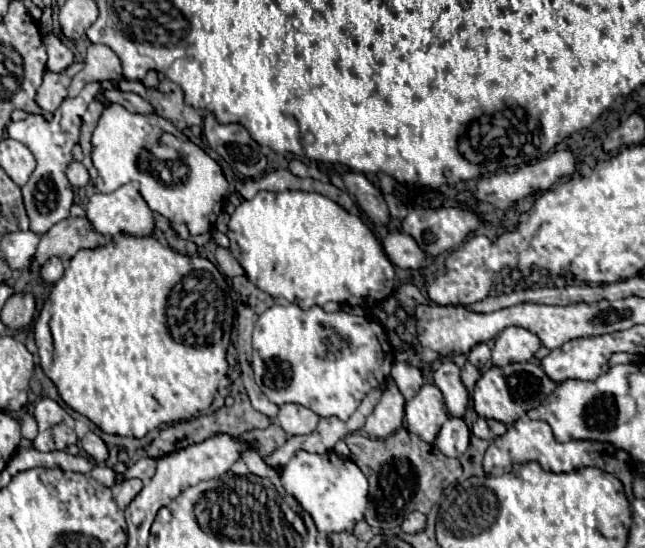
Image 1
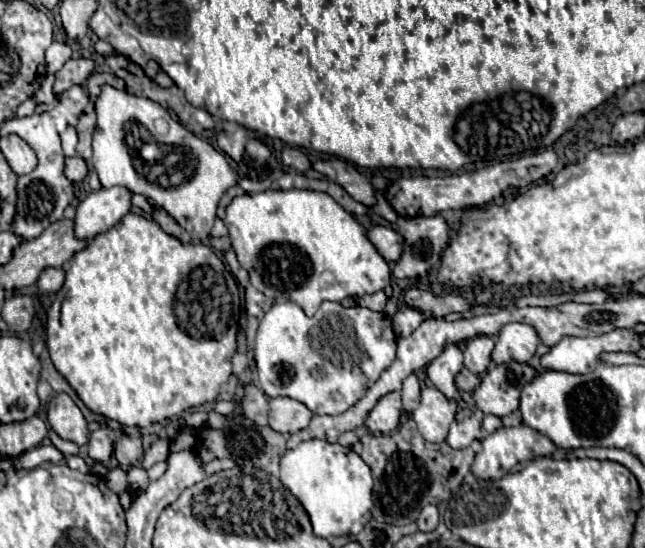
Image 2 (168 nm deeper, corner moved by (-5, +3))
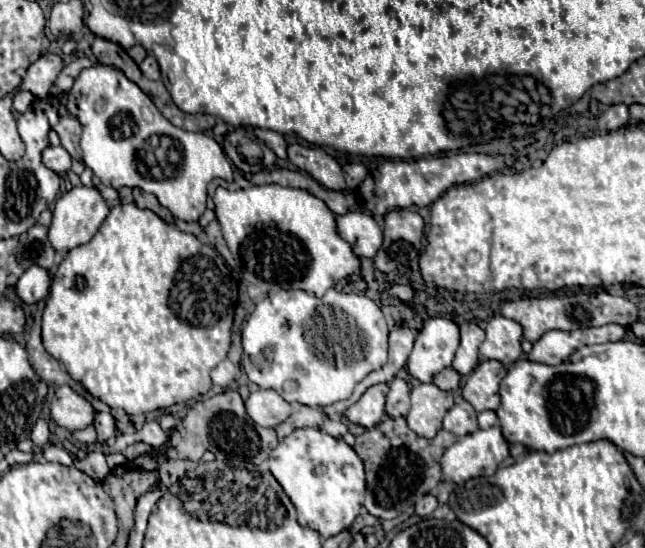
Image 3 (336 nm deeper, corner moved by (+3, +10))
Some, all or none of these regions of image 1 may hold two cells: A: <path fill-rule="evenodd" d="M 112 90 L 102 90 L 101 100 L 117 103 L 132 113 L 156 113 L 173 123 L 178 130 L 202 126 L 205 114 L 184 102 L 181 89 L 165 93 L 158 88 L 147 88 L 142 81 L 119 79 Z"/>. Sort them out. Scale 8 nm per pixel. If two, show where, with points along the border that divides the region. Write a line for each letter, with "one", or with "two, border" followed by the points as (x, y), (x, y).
A: two, border (115, 86), (125, 91), (137, 93), (153, 108), (154, 112)

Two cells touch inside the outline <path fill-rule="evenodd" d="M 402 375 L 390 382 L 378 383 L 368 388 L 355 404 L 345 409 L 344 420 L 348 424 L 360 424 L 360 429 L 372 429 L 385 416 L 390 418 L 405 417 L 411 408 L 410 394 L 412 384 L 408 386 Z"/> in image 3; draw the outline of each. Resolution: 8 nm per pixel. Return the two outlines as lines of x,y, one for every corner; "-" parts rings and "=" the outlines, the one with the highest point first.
402,375
390,382
385,399
385,415
390,418
405,417
411,408
410,394
412,384
408,386
=
378,383
368,388
355,404
345,409
344,420
348,424
360,424
360,429
375,428
385,418
385,399
389,385

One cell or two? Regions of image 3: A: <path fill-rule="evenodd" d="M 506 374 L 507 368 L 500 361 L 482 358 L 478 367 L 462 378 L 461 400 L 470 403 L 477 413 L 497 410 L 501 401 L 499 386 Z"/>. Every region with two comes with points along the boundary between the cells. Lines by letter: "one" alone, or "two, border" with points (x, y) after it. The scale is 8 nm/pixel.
A: one

